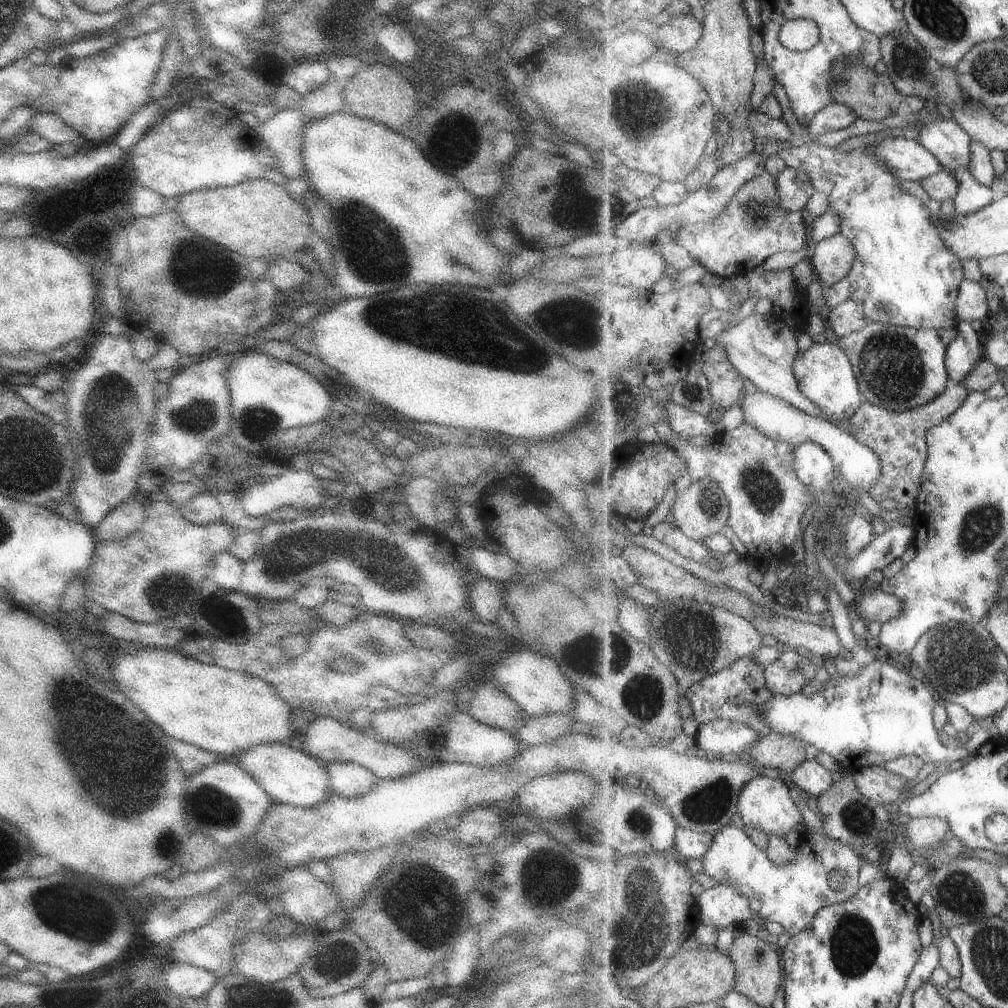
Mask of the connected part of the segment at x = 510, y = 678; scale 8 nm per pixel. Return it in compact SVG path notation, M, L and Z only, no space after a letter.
M526 648L520 653L508 654L506 659L500 658L498 662L500 664L494 668L494 680L491 681L518 703L525 718L540 714L556 714L556 712L568 714L570 710L574 710L576 704L574 685L564 676L552 658Z

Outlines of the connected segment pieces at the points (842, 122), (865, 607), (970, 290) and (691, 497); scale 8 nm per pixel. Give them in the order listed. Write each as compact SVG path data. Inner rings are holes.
M834 101L830 106L823 108L812 119L808 132L814 136L824 136L828 132L836 132L852 126L858 120L858 112L848 104Z
M882 589L862 593L856 602L857 614L866 622L880 621L886 623L892 618L904 614L906 604L898 595L888 594Z
M964 281L956 306L961 321L968 321L977 326L986 316L993 316L988 290L981 282Z
M706 478L706 480L693 482L688 488L679 492L671 519L690 538L704 541L714 534L724 532L724 528L729 525L730 516L731 502L725 490L714 480Z

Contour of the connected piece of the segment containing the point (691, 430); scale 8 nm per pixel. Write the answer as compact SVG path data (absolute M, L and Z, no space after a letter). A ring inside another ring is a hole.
M675 402L667 404L673 430L682 437L714 436L718 432L718 416L706 416Z

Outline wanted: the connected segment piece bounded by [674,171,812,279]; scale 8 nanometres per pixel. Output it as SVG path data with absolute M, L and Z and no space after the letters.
M764 171L738 190L718 218L688 223L674 238L710 272L728 279L749 275L779 252L803 249L808 242L808 232L812 230L808 228L804 210L784 210L780 206L779 174Z

